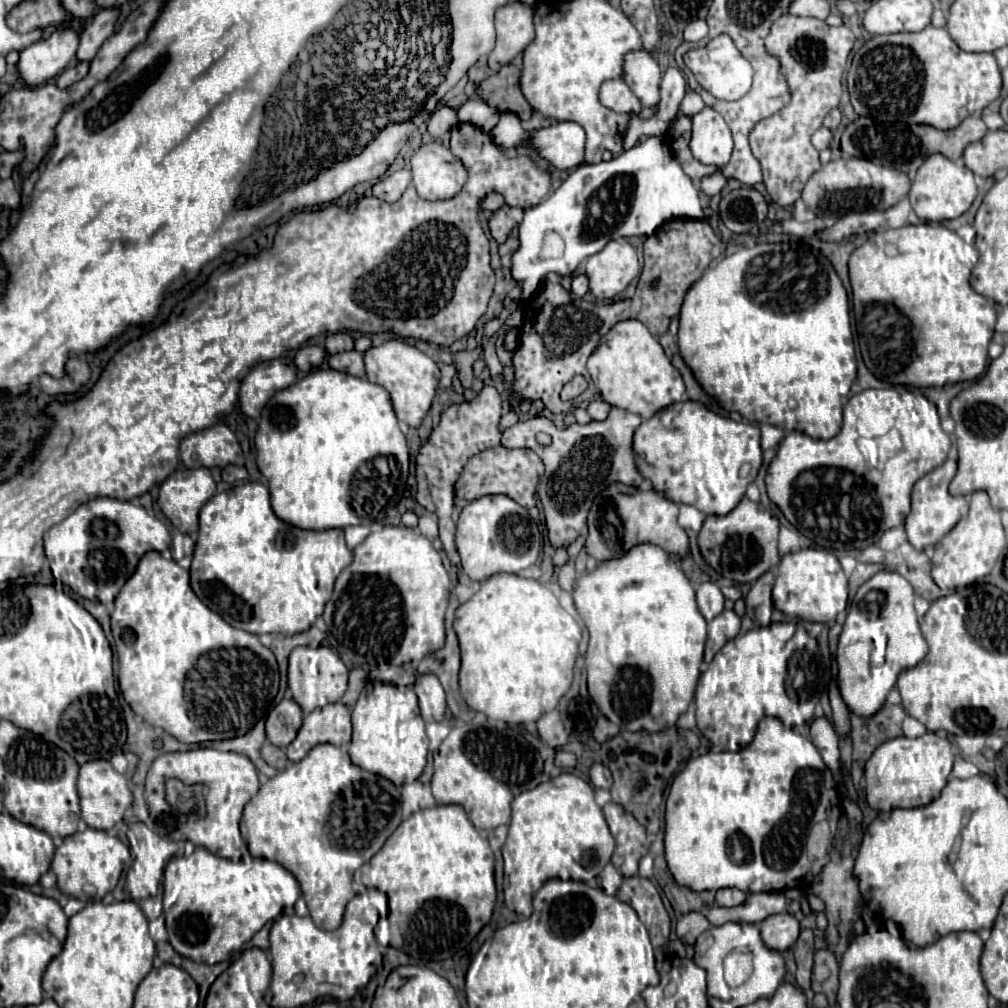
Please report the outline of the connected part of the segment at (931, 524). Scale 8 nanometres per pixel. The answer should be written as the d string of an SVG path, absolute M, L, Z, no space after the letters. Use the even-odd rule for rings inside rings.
M948 458L942 466L934 468L932 472L928 472L926 476L922 476L914 484L914 490L912 490L912 510L910 510L904 526L906 526L908 540L918 550L922 550L922 548L926 548L930 544L936 544L944 534L948 534L954 528L954 524L962 516L968 514L968 498L964 498L964 496L952 496L948 492L948 484L954 478L956 470L958 470L956 460Z

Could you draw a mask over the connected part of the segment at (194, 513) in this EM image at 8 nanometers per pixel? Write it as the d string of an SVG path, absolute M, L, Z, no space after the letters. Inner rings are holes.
M180 468L160 484L158 506L180 532L192 534L198 532L198 512L214 496L214 490L208 468Z

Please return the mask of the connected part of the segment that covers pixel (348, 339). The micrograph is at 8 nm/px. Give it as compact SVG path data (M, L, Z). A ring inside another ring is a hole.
M330 334L324 342L326 346L326 352L328 354L338 354L338 352L344 352L344 350L352 350L354 348L354 338L350 334Z

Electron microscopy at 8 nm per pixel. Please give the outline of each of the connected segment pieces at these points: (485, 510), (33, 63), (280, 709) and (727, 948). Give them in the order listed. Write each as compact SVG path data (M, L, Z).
M504 494L472 500L460 512L456 522L456 548L462 570L472 580L486 580L498 572L520 572L538 560L542 534L532 522L528 510Z
M56 28L48 38L34 42L20 52L18 70L26 84L38 86L60 74L76 56L80 36L74 28Z
M282 700L266 718L266 736L274 746L288 746L302 726L302 708L294 700Z
M728 922L724 926L710 926L696 940L694 962L708 972L708 996L722 1002L732 1000L732 988L724 980L724 958L736 950L742 936L740 922Z

